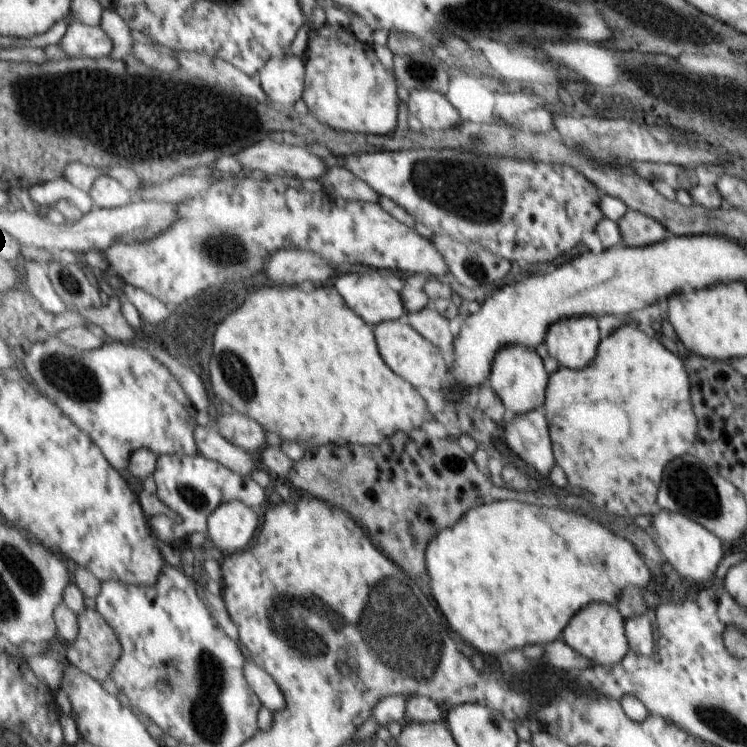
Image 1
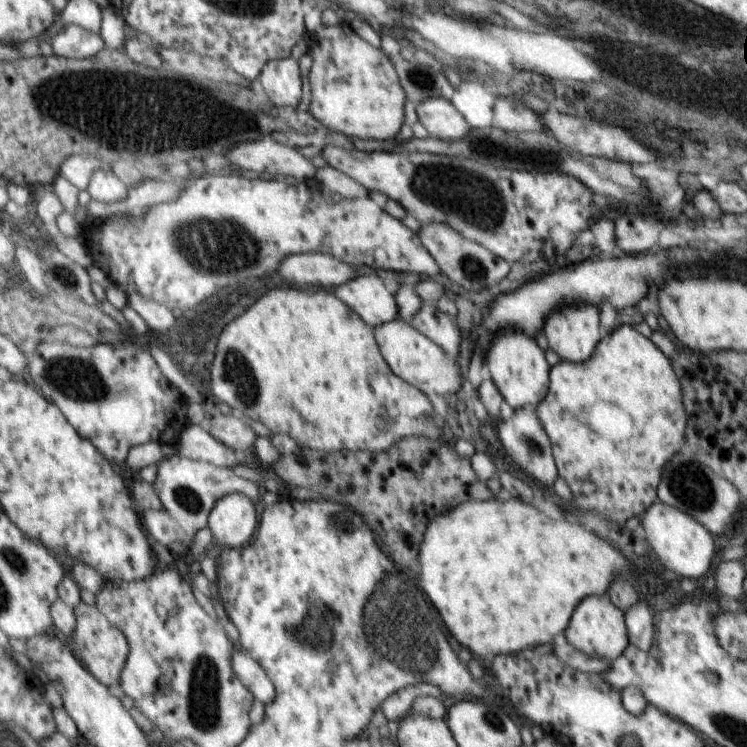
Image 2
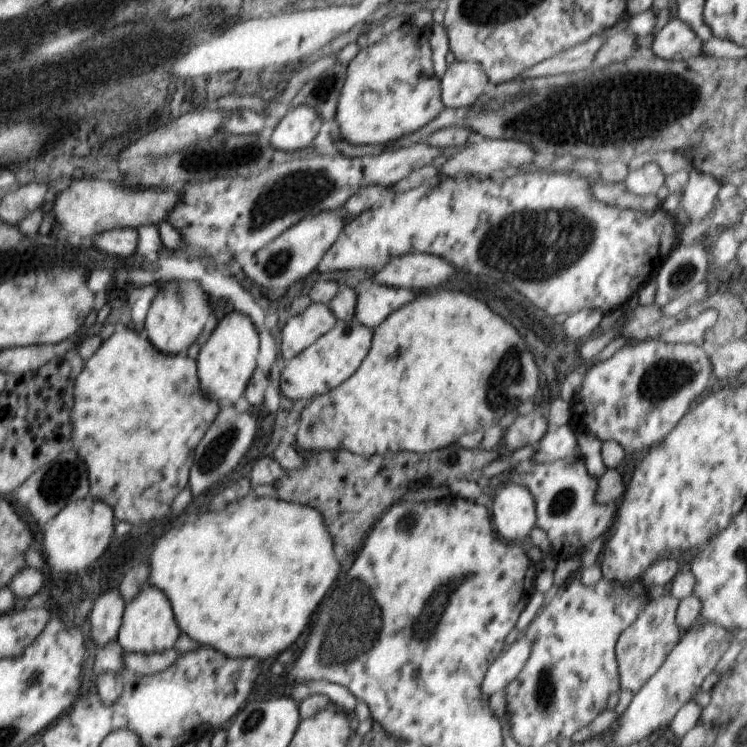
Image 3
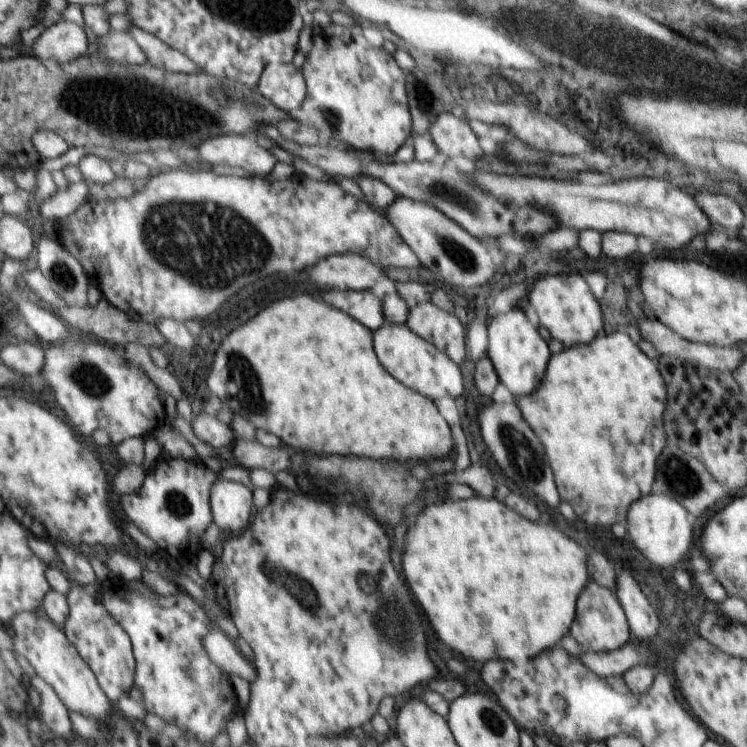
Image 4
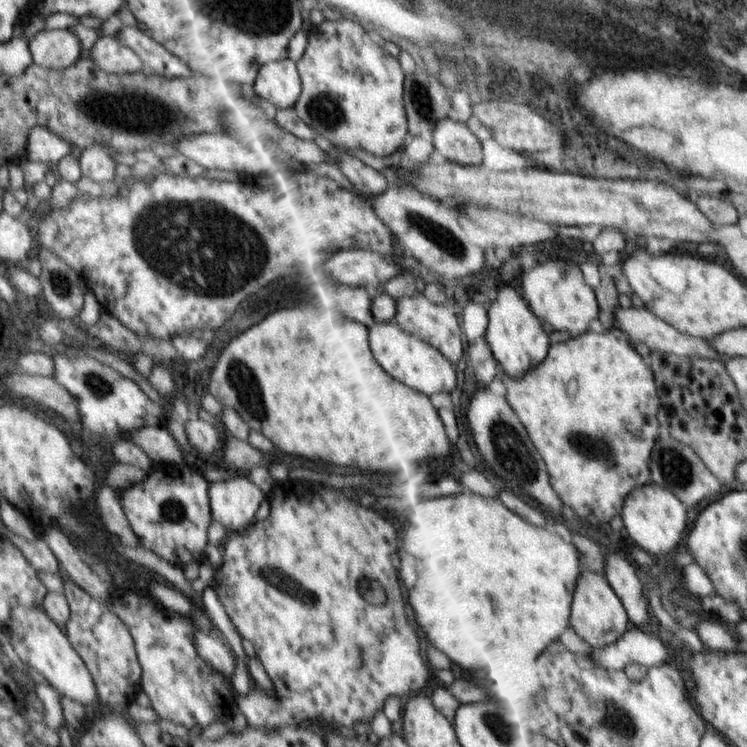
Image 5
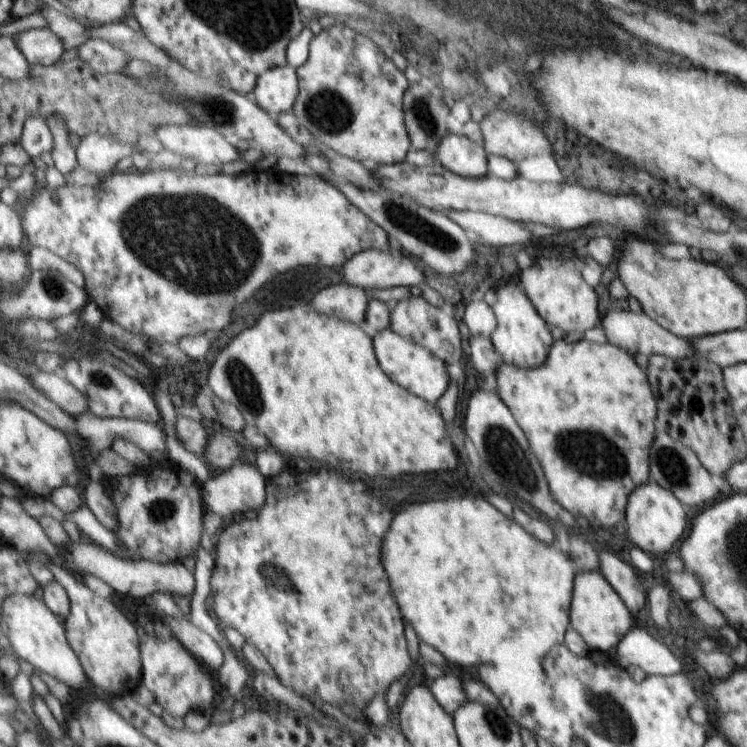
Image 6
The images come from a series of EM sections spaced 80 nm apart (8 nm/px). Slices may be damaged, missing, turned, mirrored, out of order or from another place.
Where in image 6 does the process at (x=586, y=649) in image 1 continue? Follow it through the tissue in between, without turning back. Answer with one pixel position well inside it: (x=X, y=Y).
(x=597, y=612)

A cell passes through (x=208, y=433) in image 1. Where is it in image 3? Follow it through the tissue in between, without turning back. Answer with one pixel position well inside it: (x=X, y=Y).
(x=556, y=444)

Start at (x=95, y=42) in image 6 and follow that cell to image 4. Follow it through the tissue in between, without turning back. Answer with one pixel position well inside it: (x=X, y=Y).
(x=120, y=47)

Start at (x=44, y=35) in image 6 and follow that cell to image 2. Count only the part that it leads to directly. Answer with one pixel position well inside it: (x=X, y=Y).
(x=75, y=41)

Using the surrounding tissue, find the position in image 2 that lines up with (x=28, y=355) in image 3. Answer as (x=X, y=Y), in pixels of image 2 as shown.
(x=718, y=355)

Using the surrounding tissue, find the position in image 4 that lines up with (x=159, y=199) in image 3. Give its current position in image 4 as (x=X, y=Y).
(x=587, y=199)

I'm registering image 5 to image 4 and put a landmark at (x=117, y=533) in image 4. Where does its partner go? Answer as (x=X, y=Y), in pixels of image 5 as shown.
(x=119, y=538)

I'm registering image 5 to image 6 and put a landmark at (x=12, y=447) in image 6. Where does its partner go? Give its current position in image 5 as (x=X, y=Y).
(x=14, y=452)

